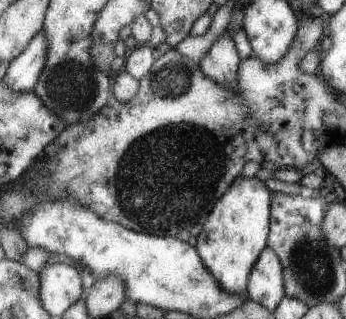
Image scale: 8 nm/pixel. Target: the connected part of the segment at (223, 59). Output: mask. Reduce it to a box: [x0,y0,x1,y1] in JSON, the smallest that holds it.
[200,31,241,89]

